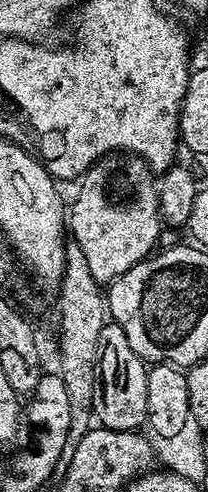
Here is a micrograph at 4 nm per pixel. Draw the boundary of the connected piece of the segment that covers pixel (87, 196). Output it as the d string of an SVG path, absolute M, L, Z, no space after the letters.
M125 154L123 157L99 159L84 172L78 186L80 186L80 192L77 193L72 207L70 203L70 235L81 247L82 254L90 265L94 281L99 285L107 285L122 273L126 273L126 269L149 258L157 246L162 230L156 192L158 183L152 168L148 166L145 159L137 159L135 155Z

